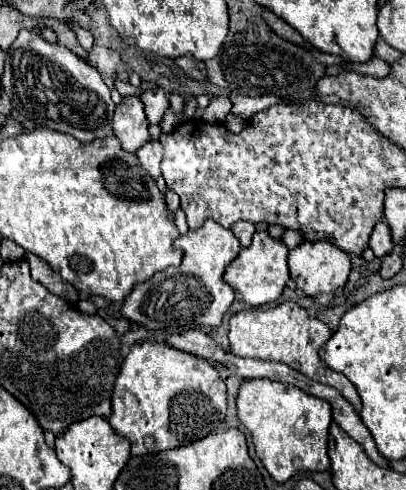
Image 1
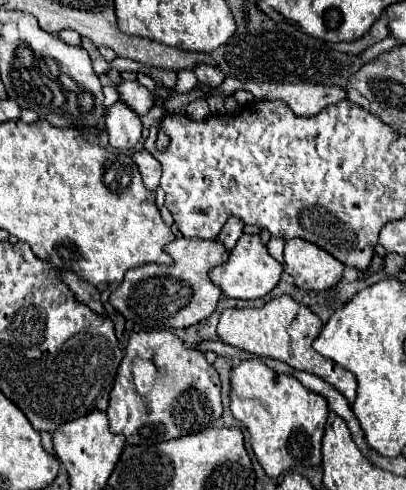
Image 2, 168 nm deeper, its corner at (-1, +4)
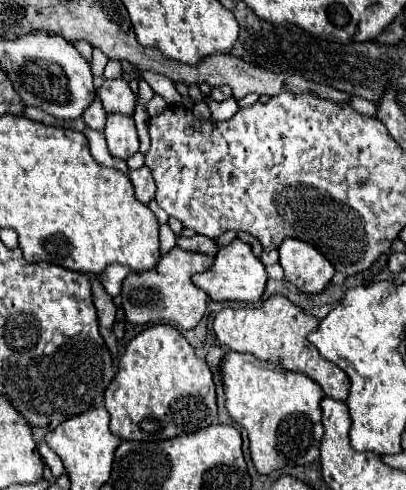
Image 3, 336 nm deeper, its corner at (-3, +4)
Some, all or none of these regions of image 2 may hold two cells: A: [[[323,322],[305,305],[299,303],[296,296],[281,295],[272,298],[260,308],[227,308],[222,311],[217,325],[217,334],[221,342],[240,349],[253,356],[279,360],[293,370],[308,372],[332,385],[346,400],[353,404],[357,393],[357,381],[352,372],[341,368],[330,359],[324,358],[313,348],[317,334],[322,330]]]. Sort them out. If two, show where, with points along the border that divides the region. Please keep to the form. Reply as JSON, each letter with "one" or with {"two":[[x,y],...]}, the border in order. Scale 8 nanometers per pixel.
{"A":"one"}

